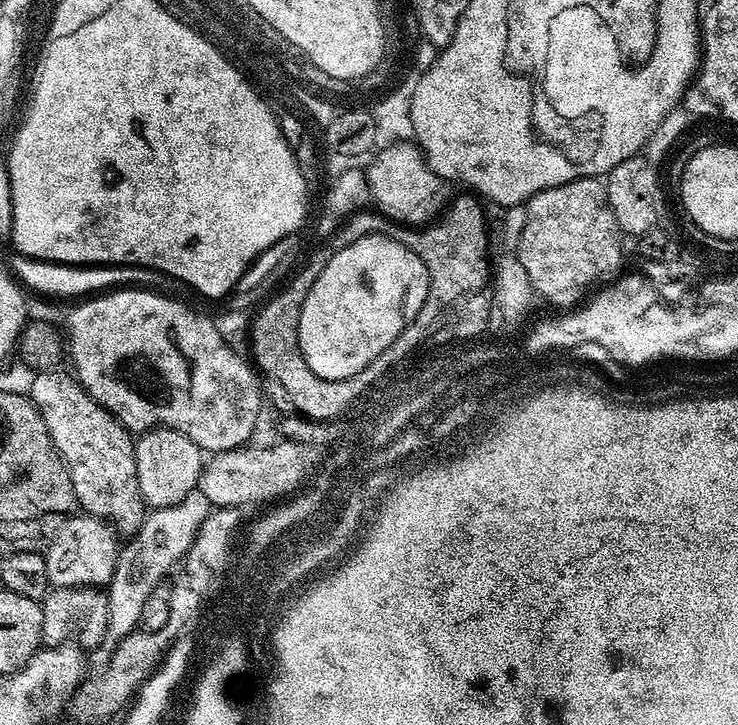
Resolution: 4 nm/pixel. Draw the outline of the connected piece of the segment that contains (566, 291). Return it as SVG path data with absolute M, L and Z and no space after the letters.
M581 178L547 188L527 201L526 207L526 230L522 230L518 255L539 299L541 296L556 310L571 309L599 280L612 276L608 268L621 271L622 233L610 210L608 189L601 181Z

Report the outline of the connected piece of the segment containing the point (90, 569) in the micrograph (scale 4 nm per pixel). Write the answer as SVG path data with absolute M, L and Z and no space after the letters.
M76 514L65 519L60 524L60 532L44 552L49 585L52 588L98 588L98 570L114 570L114 554L120 554L121 547L118 533L108 521L87 514Z

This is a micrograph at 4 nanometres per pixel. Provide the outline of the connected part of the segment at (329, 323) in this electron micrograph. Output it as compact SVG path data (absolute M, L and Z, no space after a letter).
M362 236L344 249L335 249L332 257L326 263L326 268L322 270L316 280L307 285L307 289L306 302L300 307L300 321L298 322L298 342L300 343L300 352L306 358L306 366L310 366L310 370L314 370L314 374L318 374L318 378L348 380L354 374L361 372L367 364L374 362L374 358L378 357L378 354L382 354L403 333L409 321L412 321L422 309L427 298L428 274L422 258L418 258L418 254L414 254L414 250L406 250L406 246L402 246L402 242L394 241L386 236Z

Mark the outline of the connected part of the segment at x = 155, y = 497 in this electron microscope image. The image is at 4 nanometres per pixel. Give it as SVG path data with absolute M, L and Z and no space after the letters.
M152 428L149 432L139 433L135 445L138 486L149 509L174 506L191 492L197 491L201 468L206 460L202 449L190 442L186 434L173 428Z

